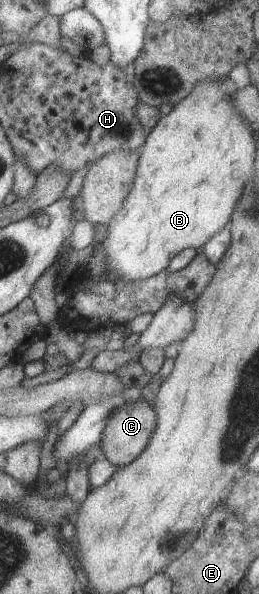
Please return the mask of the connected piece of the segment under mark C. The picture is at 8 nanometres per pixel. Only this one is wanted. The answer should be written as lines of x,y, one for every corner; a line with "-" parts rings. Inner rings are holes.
130,401
126,405
116,407
112,415
108,417
108,425
102,429
100,437
100,448
104,453
104,458
117,468
128,465
144,451
154,429
156,429
156,413
151,404
144,403
144,401
134,401
134,403

